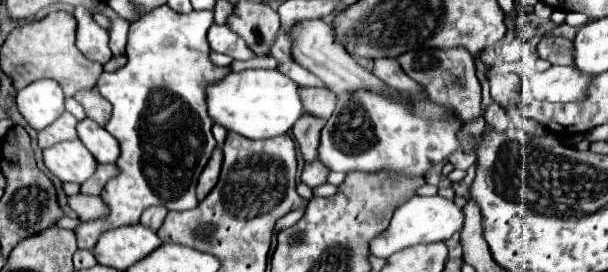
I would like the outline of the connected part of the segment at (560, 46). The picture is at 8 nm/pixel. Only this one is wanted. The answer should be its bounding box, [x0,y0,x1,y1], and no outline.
[537,37,574,65]

